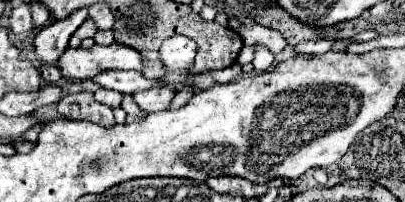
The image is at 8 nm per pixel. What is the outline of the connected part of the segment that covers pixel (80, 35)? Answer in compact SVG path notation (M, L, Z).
M85 21L75 33L73 33L73 37L71 37L71 41L69 41L69 47L79 47L81 45L81 41L83 39L87 39L87 37L93 37L97 33L97 29L95 29L95 25L93 25L93 21Z

